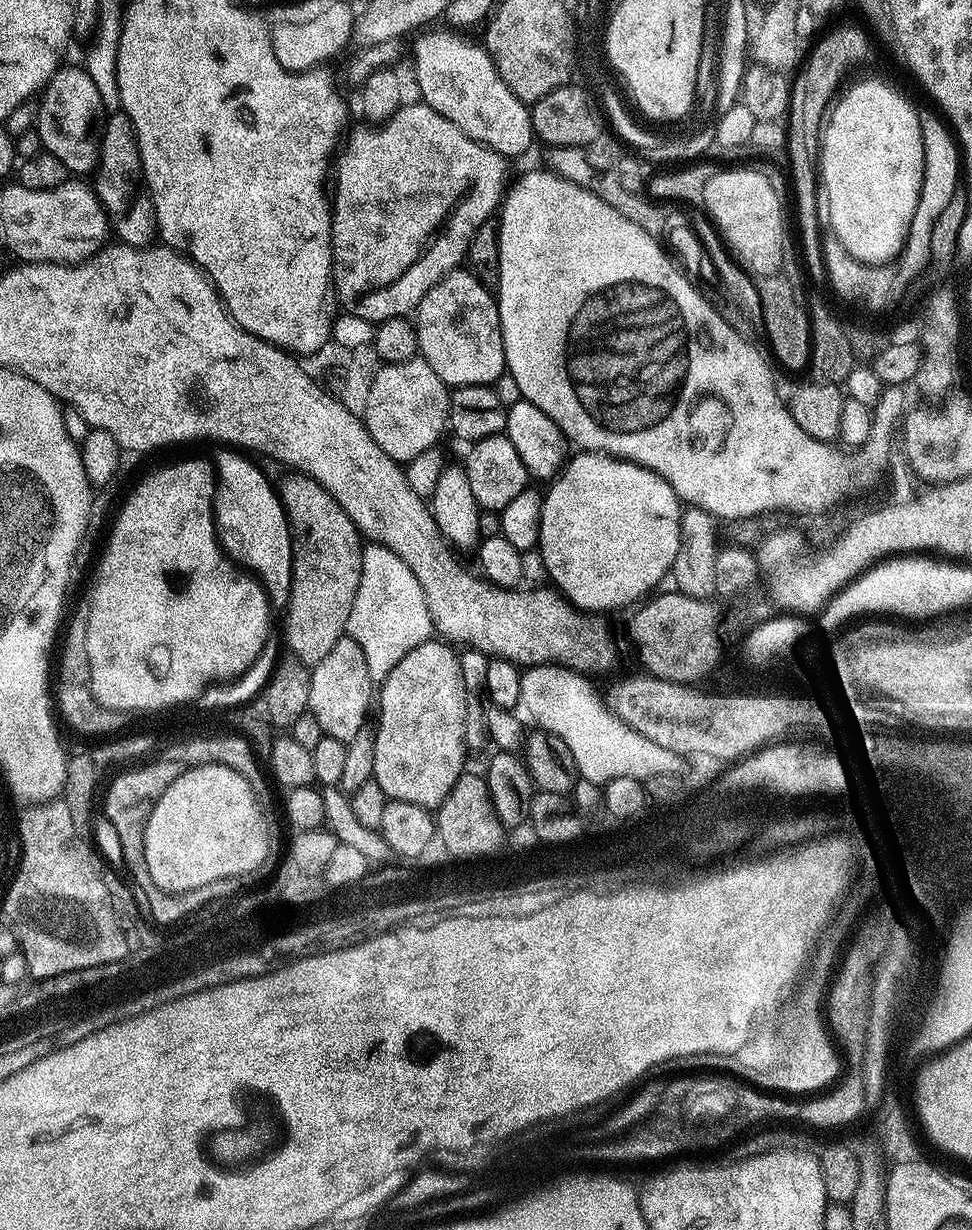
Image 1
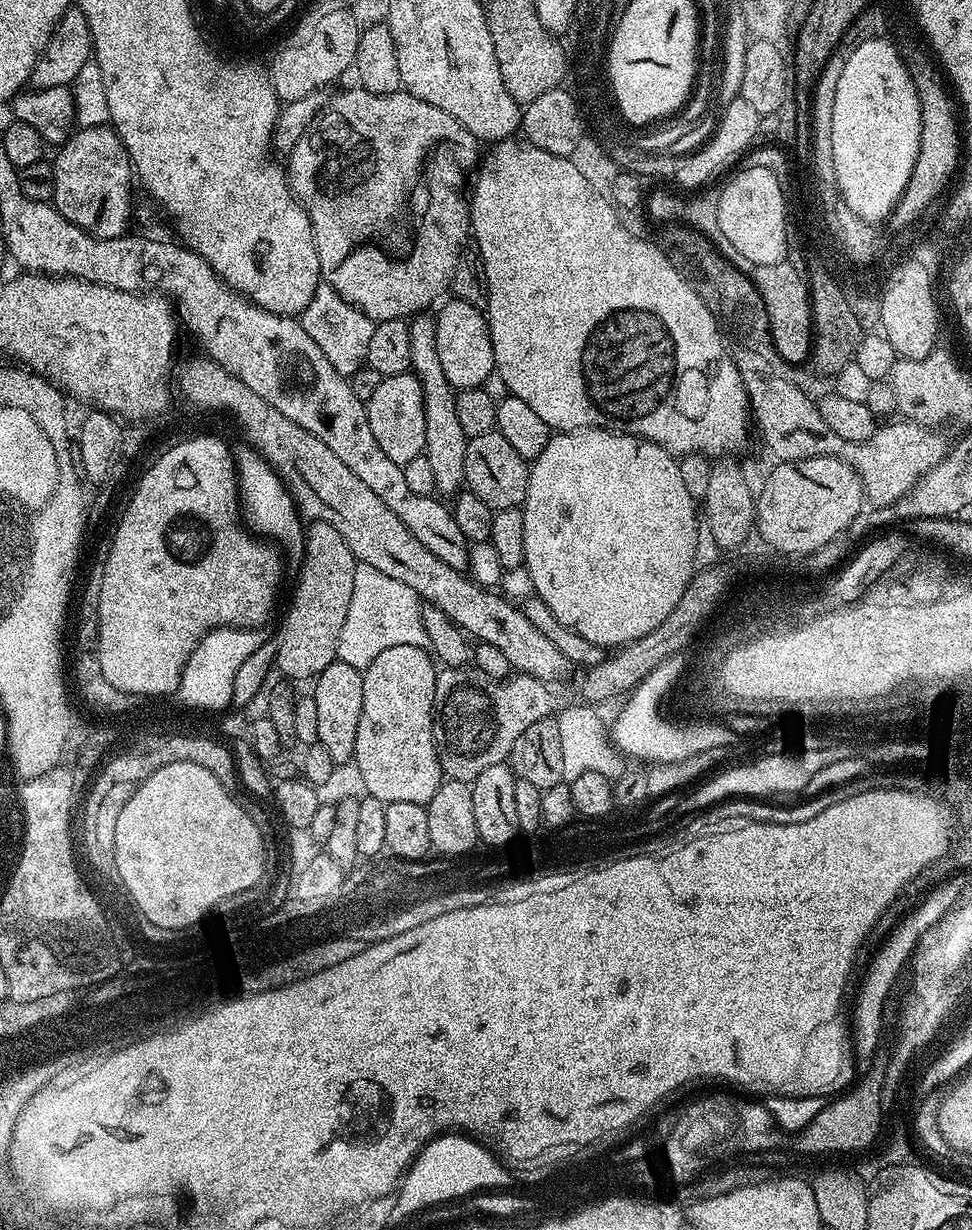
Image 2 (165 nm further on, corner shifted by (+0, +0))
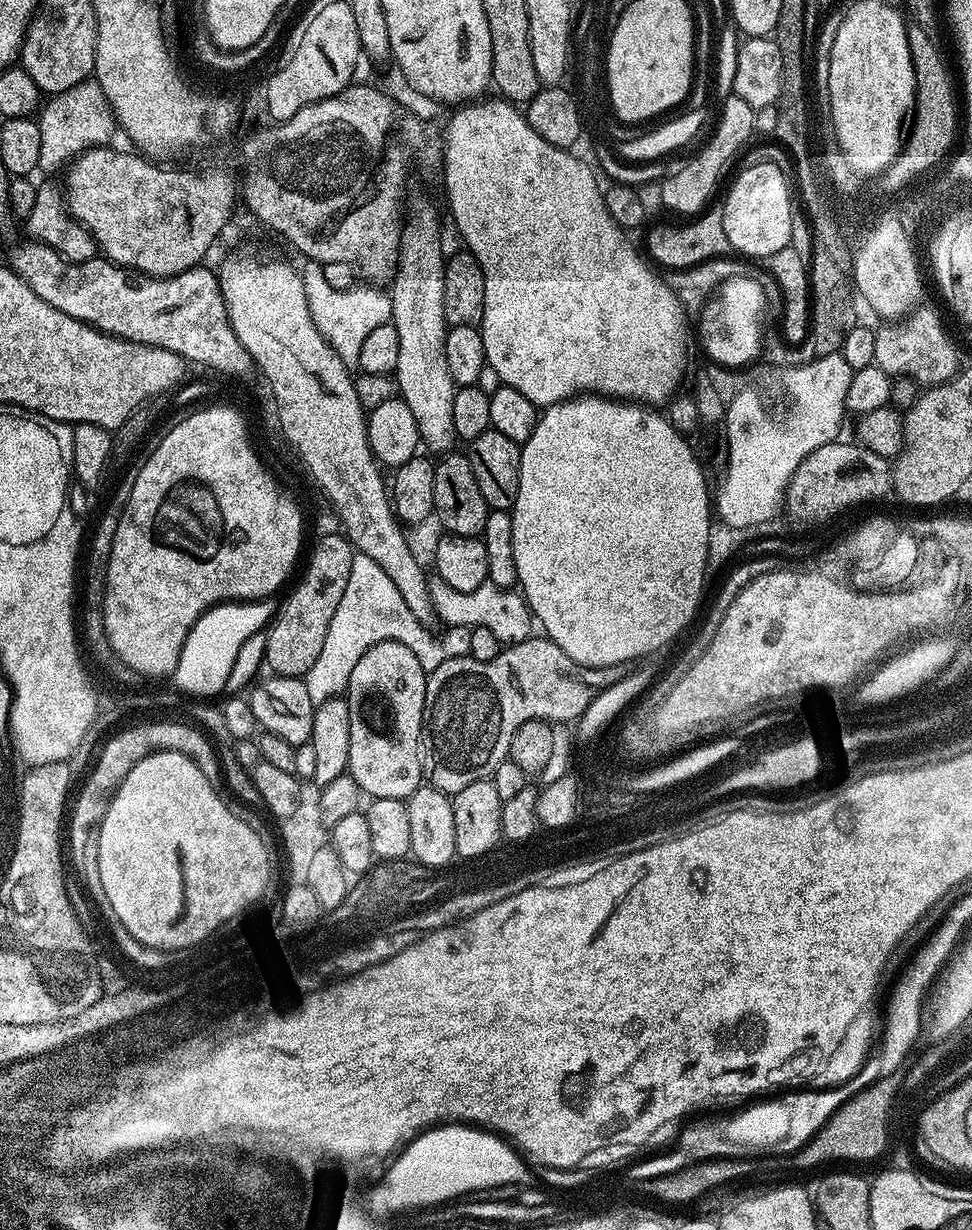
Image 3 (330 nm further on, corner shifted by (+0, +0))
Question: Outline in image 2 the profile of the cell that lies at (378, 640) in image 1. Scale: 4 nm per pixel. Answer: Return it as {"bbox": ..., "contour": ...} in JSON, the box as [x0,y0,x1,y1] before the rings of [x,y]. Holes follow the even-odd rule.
{"bbox":[336,567,428,670],"contour":[[[357,567],[354,594],[350,594],[350,610],[346,610],[346,622],[342,622],[342,634],[338,634],[336,659],[363,670],[370,666],[370,662],[374,662],[374,658],[378,658],[378,654],[382,654],[382,650],[390,650],[390,646],[428,648],[426,626],[422,626],[422,601],[414,590],[410,590],[410,586],[398,578],[390,578],[390,574],[382,574],[382,570]]]}

